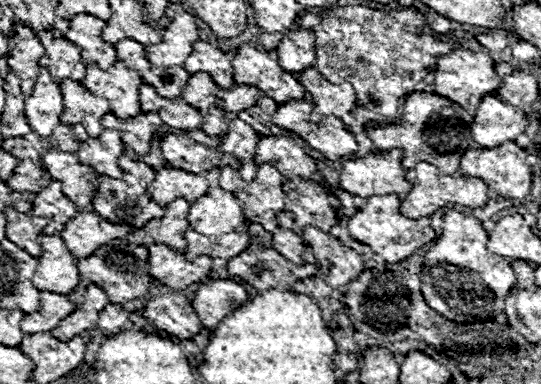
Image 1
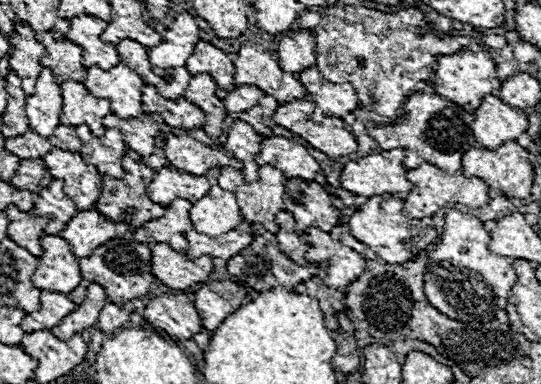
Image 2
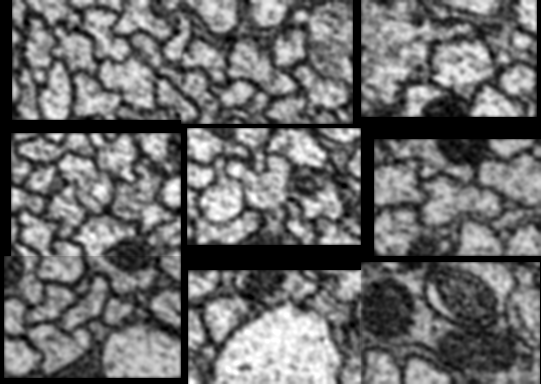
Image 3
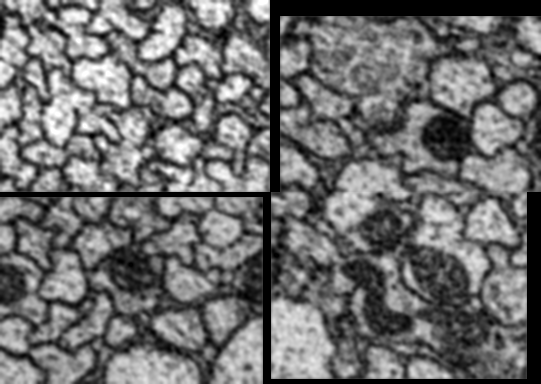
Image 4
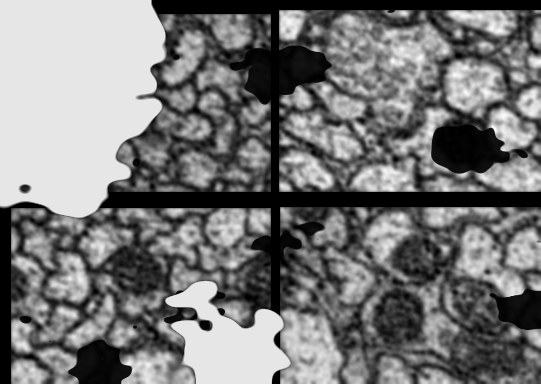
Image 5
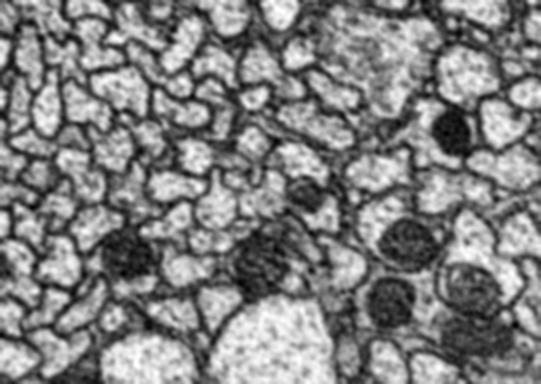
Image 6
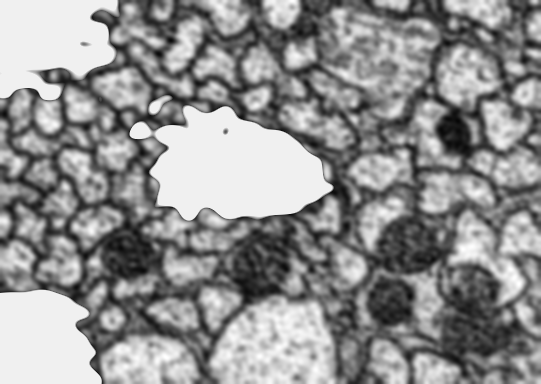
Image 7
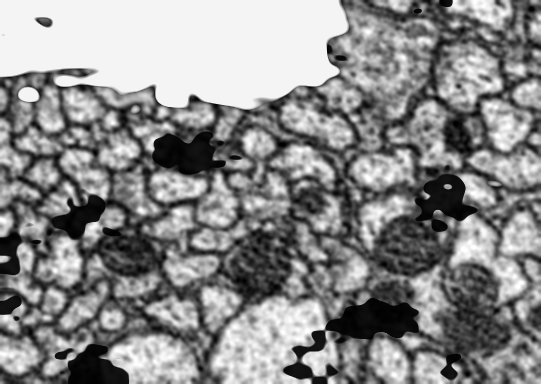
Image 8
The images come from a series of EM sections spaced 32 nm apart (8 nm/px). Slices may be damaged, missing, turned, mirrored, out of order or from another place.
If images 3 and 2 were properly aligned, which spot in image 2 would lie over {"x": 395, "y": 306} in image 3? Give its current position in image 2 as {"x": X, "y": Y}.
{"x": 396, "y": 301}

